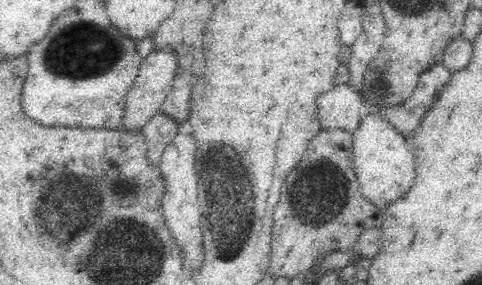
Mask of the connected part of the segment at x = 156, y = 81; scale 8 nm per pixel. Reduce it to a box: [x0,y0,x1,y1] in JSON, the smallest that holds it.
[125,47,177,131]

